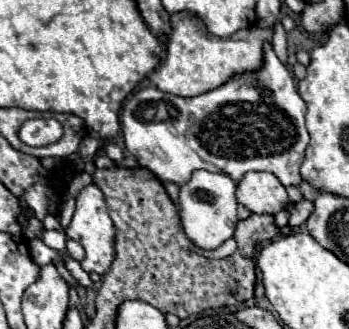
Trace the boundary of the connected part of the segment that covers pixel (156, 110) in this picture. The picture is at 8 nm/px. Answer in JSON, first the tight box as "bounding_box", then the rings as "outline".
{"bounding_box":[122,42,310,186],"outline":[[[264,42],[264,58],[262,66],[252,72],[234,74],[226,84],[204,92],[200,96],[182,98],[164,94],[154,86],[142,88],[134,92],[122,106],[122,132],[124,142],[130,154],[136,156],[140,166],[154,172],[162,182],[176,182],[186,184],[192,172],[198,168],[210,172],[224,172],[234,182],[240,182],[246,172],[270,172],[274,174],[284,186],[298,186],[300,178],[300,164],[304,160],[304,150],[310,142],[310,136],[304,126],[306,104],[300,98],[294,78],[288,68],[276,58],[272,44]]]}

